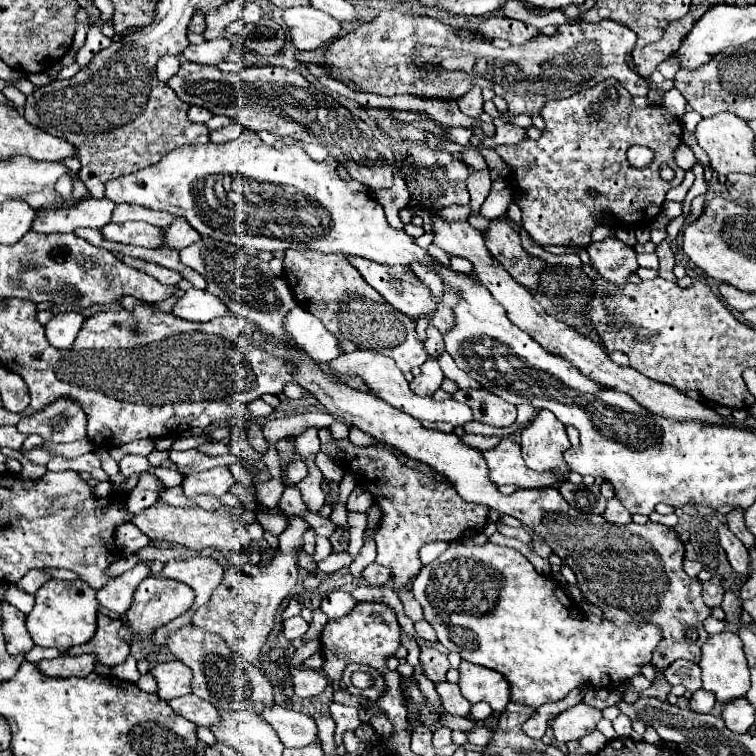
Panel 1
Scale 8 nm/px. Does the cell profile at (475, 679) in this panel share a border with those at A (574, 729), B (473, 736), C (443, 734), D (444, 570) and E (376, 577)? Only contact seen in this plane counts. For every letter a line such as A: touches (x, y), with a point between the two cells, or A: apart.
A: apart
B: apart
C: apart
D: touches (495, 671)
E: apart

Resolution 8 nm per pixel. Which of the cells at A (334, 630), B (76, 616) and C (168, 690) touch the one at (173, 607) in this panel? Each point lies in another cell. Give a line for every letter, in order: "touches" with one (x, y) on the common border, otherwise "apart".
A: apart
B: apart
C: apart

